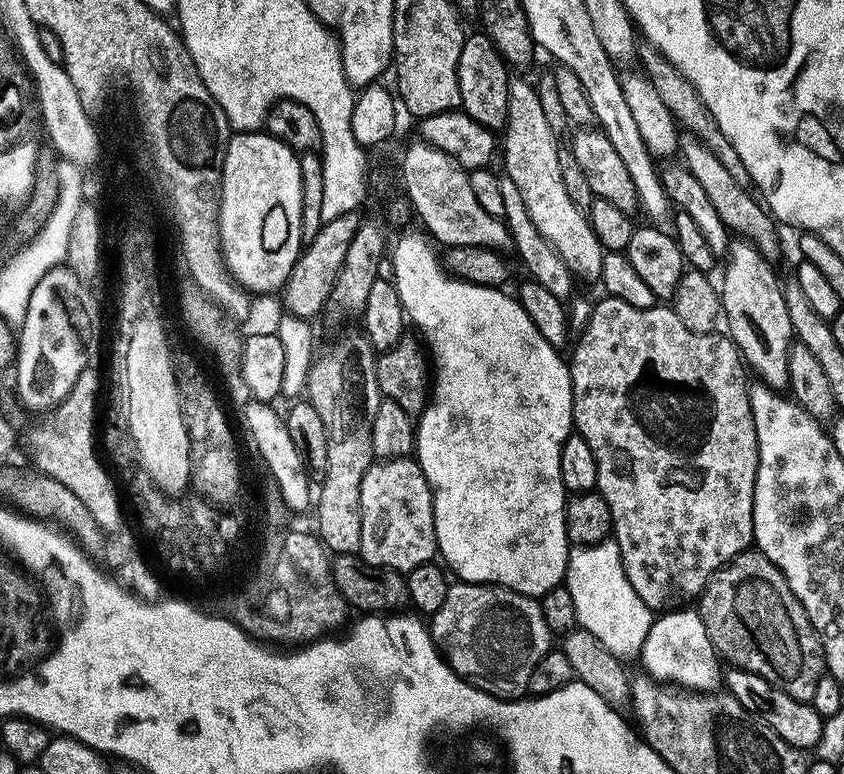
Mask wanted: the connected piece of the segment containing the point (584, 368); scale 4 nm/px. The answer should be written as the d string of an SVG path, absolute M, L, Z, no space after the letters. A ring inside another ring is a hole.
M605 295L604 300L600 300L592 304L592 313L589 314L588 323L583 326L579 333L580 342L571 349L572 360L570 356L570 367L572 370L572 423L575 431L590 446L590 450L594 450L594 458L598 462L598 478L596 479L595 491L606 498L606 506L610 506L610 514L612 515L612 536L615 539L618 550L620 551L619 563L624 564L622 574L630 582L630 586L634 586L634 594L638 594L638 598L642 598L642 602L646 602L646 606L652 609L653 613L663 614L673 610L680 610L685 607L687 600L695 601L703 592L704 587L708 584L708 579L717 572L718 569L729 564L737 554L742 551L751 549L754 541L754 482L756 481L756 471L758 470L758 442L756 441L756 430L752 411L750 410L750 398L748 397L749 381L744 380L744 372L746 373L746 365L740 355L740 352L732 343L731 339L724 334L694 334L683 325L678 319L678 314L673 312L671 307L657 306L655 308L639 308L638 306L630 306L630 302L622 302L622 298L614 298Z

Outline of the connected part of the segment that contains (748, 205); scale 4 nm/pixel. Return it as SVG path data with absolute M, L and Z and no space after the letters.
M680 132L678 152L681 157L684 155L684 167L702 184L702 189L706 190L706 198L710 198L714 210L718 210L718 218L722 218L725 227L737 237L750 241L759 252L772 254L780 244L780 236L776 233L777 221L770 215L767 207L755 195L752 197L745 185L730 178L730 172L726 170L726 166L722 166L722 162L718 162L714 150L707 148L693 132Z

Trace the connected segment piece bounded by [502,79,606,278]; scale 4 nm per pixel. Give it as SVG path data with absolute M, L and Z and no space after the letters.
M513 79L508 86L508 123L502 129L502 156L504 152L503 171L512 179L514 186L518 186L518 194L522 194L522 202L526 202L526 210L530 210L530 218L534 226L554 246L554 250L566 262L573 277L599 277L602 270L602 258L605 249L600 245L596 232L592 228L589 217L580 213L578 205L572 201L568 188L564 185L564 172L560 169L560 152L556 149L556 136L552 133L552 124L548 121L548 112L540 101L540 96L524 80Z

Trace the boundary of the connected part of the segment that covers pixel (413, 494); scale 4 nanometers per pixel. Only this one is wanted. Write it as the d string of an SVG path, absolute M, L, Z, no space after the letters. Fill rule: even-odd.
M415 459L380 460L366 470L360 487L360 517L362 538L359 557L379 568L393 568L405 574L418 566L429 563L437 555L434 510L432 509L432 487L426 482L419 463Z

